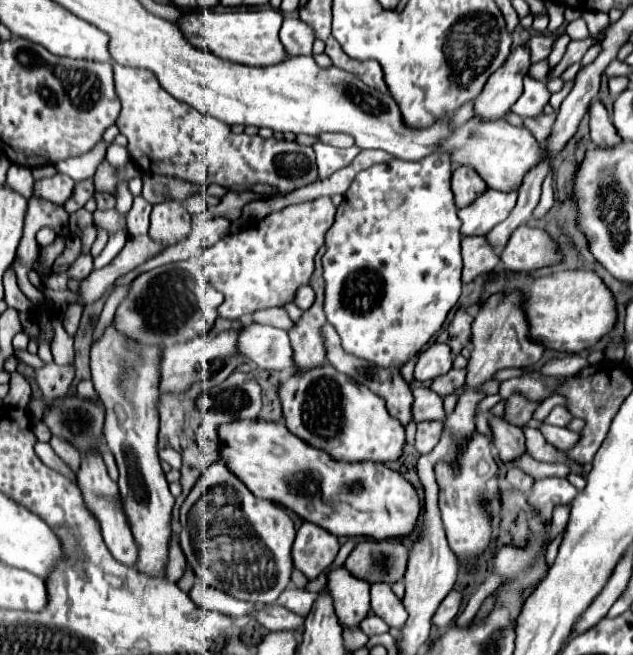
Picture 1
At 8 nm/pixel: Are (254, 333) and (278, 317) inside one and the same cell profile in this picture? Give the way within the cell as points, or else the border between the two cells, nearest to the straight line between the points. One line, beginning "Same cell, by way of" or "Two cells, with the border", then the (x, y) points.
Two cells, with the border (250, 320), (258, 322), (259, 324), (266, 324), (269, 326), (274, 326), (275, 328), (285, 329), (286, 331), (288, 331)

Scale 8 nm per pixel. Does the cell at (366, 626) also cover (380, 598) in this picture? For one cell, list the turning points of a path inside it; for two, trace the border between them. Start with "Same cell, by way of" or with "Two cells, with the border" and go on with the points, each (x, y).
Two cells, with the border (370, 613), (373, 613), (375, 614), (375, 616), (381, 618), (381, 620), (384, 620), (390, 626), (390, 628)

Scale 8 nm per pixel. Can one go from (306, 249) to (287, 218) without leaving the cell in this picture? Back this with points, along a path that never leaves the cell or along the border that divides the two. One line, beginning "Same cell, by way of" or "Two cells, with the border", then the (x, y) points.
Same cell, by way of (297, 233)

